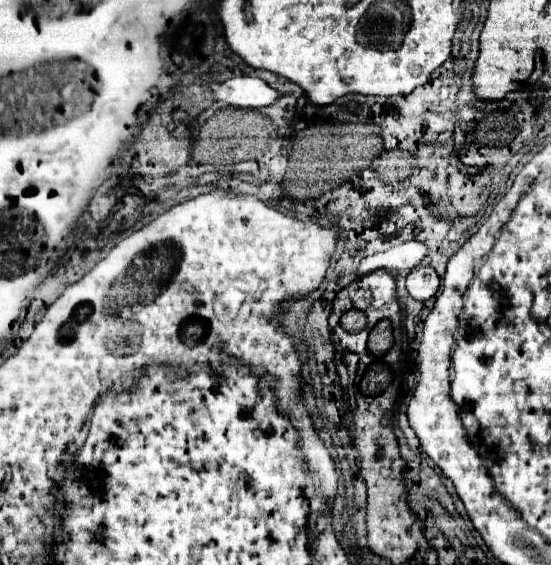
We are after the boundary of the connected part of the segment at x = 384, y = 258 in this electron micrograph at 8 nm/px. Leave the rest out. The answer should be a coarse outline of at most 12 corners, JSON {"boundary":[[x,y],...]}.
{"boundary":[[405,241],[363,259],[357,275],[375,269],[409,271],[429,249]]}

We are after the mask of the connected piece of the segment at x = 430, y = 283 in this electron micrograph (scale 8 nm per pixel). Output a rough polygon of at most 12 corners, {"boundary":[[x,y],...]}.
{"boundary":[[415,267],[407,275],[407,291],[417,301],[439,289],[433,267]]}

